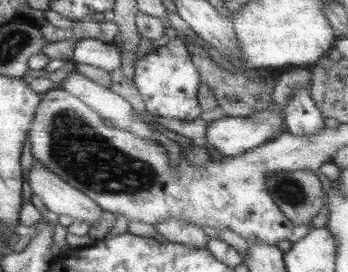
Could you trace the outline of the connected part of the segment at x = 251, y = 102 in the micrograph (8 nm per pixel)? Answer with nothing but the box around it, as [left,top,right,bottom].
[183,38,278,117]

